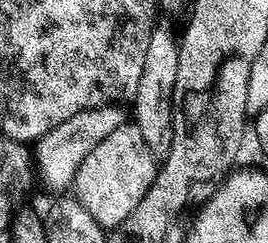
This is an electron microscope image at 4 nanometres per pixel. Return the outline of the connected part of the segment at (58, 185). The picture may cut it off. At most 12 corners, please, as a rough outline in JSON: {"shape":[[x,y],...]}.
{"shape":[[119,104],[77,112],[38,139],[47,185],[72,185],[81,160],[128,125]]}

